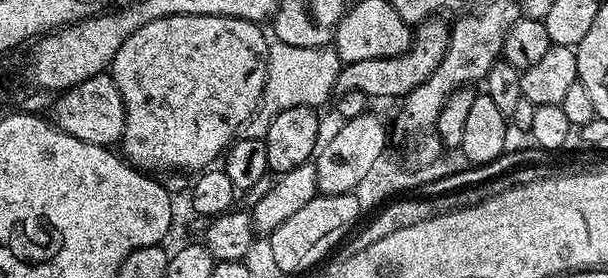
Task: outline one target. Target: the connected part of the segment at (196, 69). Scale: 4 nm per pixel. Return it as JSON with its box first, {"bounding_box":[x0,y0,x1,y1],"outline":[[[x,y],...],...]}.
{"bounding_box":[108,16,268,172],"outline":[[[168,16],[160,20],[152,20],[140,32],[132,32],[124,44],[120,44],[120,52],[108,67],[110,78],[120,88],[120,96],[124,100],[126,109],[126,119],[124,120],[124,132],[120,143],[121,153],[127,162],[132,166],[137,166],[143,172],[158,172],[154,170],[194,170],[201,172],[207,168],[213,167],[214,162],[223,157],[227,146],[230,145],[235,137],[237,129],[245,121],[258,111],[258,106],[262,103],[262,93],[264,92],[264,80],[266,79],[266,69],[268,68],[268,38],[262,35],[263,27],[256,22],[240,20],[239,18],[229,18],[228,16]]]}

